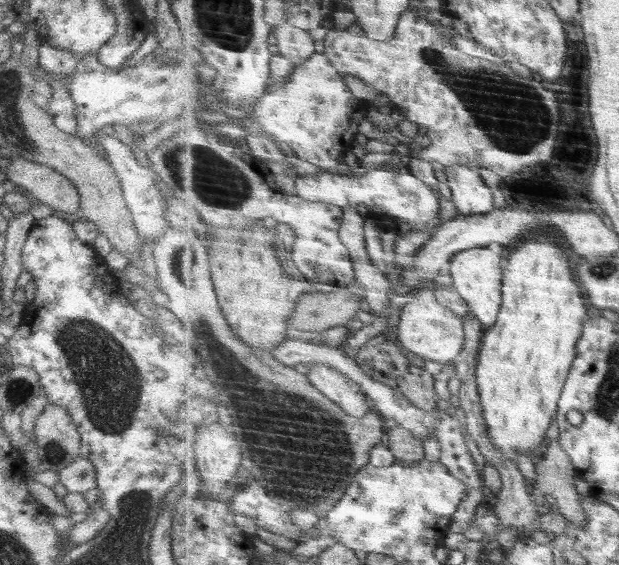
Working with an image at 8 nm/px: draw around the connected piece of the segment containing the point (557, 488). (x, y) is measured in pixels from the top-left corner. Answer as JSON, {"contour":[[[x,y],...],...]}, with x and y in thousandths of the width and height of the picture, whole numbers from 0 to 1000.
{"contour":[[[885,779],[884,793],[885,798],[880,804],[880,811],[868,821],[868,865],[890,874],[901,887],[903,904],[918,922],[927,924],[935,931],[947,931],[953,922],[953,913],[945,906],[939,876],[932,869],[932,860],[929,860],[929,846],[935,842],[935,832],[931,828],[922,805],[906,788],[906,779]]]}

